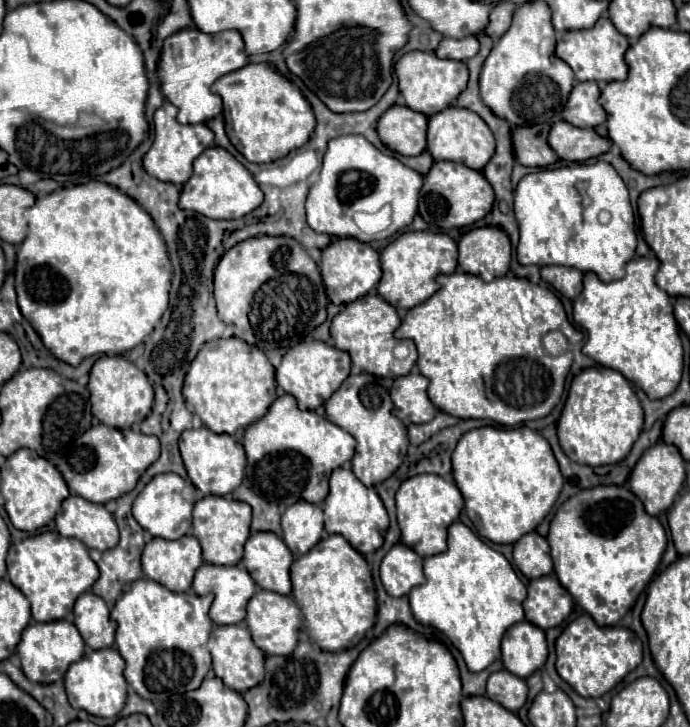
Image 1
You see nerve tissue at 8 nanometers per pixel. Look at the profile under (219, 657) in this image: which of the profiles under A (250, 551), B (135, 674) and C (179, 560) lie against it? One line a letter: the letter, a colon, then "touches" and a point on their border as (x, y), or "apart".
A: apart
B: touches (208, 649)
C: apart

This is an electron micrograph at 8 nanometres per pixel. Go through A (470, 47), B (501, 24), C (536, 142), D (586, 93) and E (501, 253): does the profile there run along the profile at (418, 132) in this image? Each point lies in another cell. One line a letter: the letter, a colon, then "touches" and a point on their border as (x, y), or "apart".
A: apart
B: apart
C: apart
D: apart
E: apart

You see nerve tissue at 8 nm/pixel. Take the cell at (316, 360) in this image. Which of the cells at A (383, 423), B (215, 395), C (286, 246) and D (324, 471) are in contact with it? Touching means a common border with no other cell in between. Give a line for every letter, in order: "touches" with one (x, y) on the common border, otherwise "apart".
A: touches (338, 388)
B: touches (275, 377)
C: touches (299, 343)
D: touches (297, 403)

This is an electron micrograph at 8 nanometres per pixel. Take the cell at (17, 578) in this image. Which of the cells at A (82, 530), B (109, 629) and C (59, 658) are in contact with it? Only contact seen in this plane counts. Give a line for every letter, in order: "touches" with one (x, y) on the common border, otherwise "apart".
A: touches (71, 536)
B: touches (76, 600)
C: touches (50, 621)

